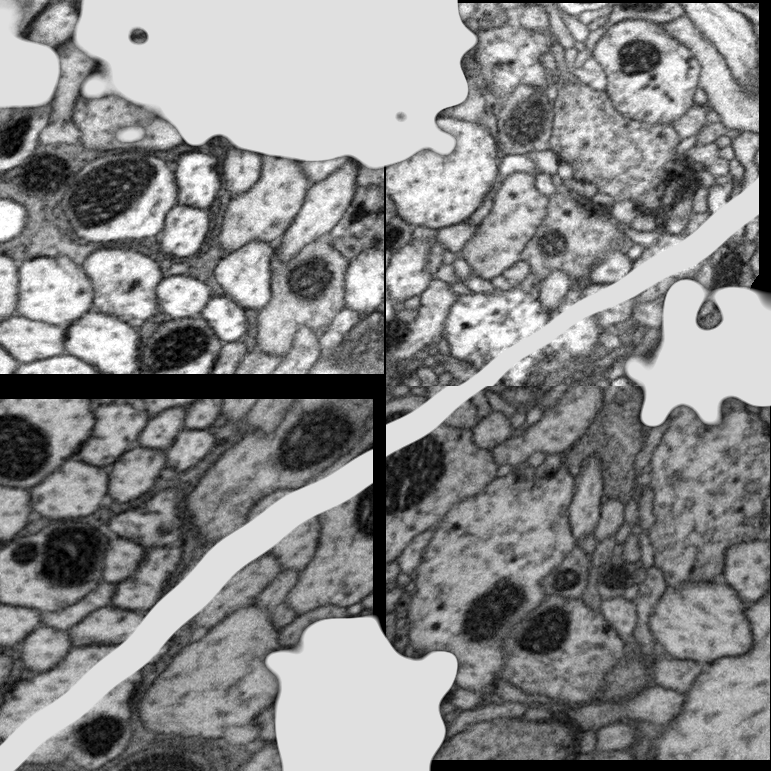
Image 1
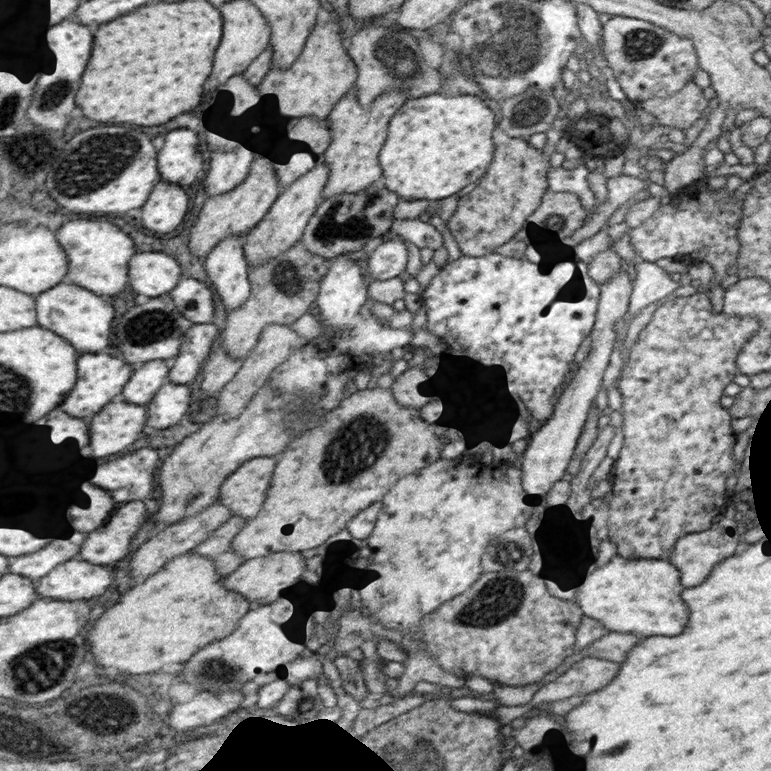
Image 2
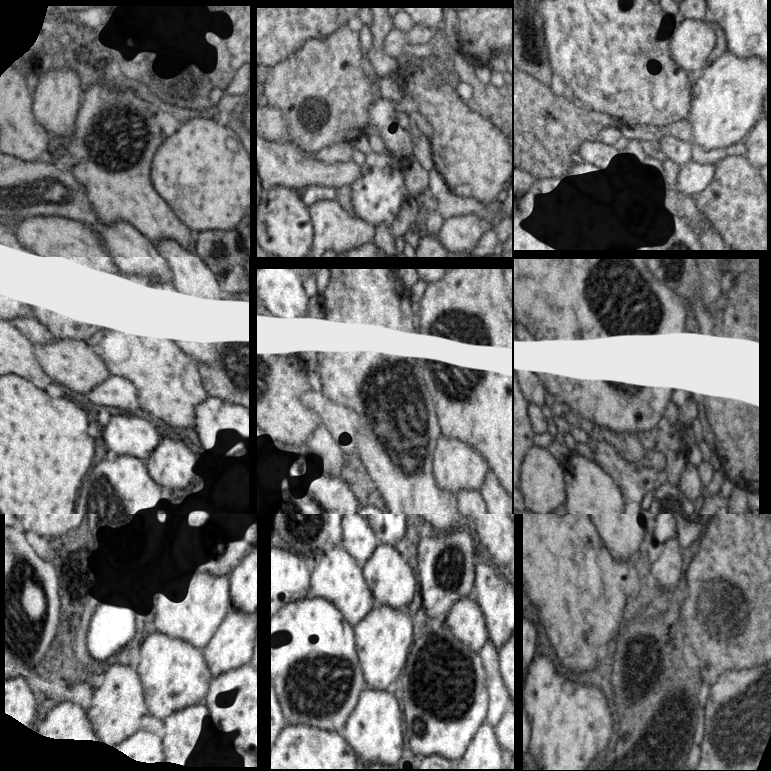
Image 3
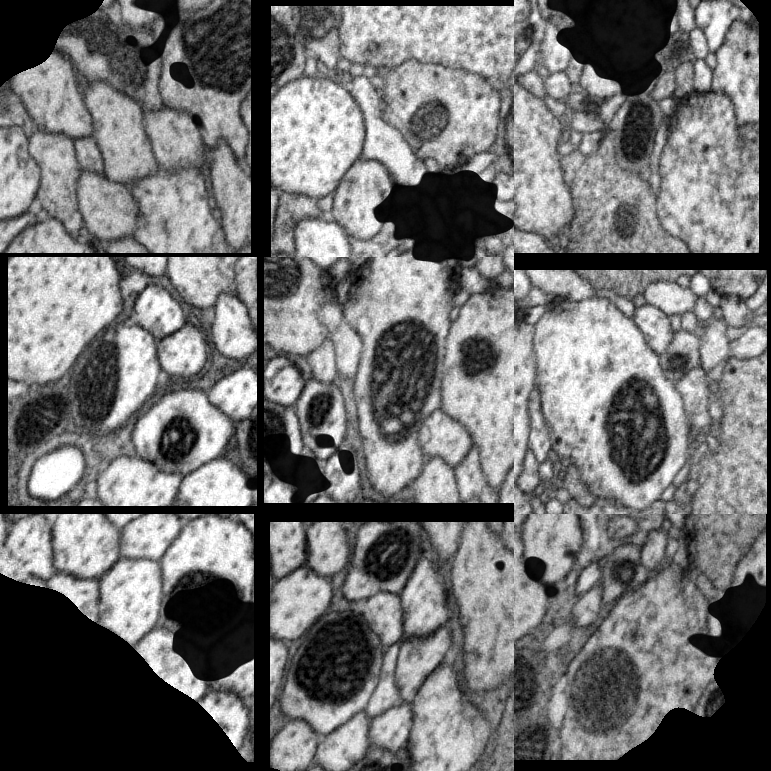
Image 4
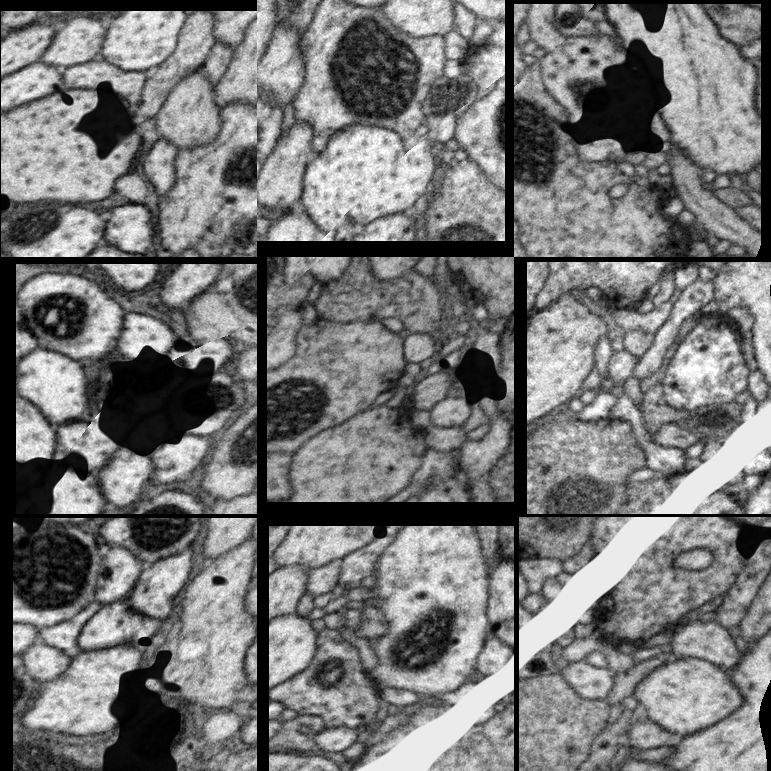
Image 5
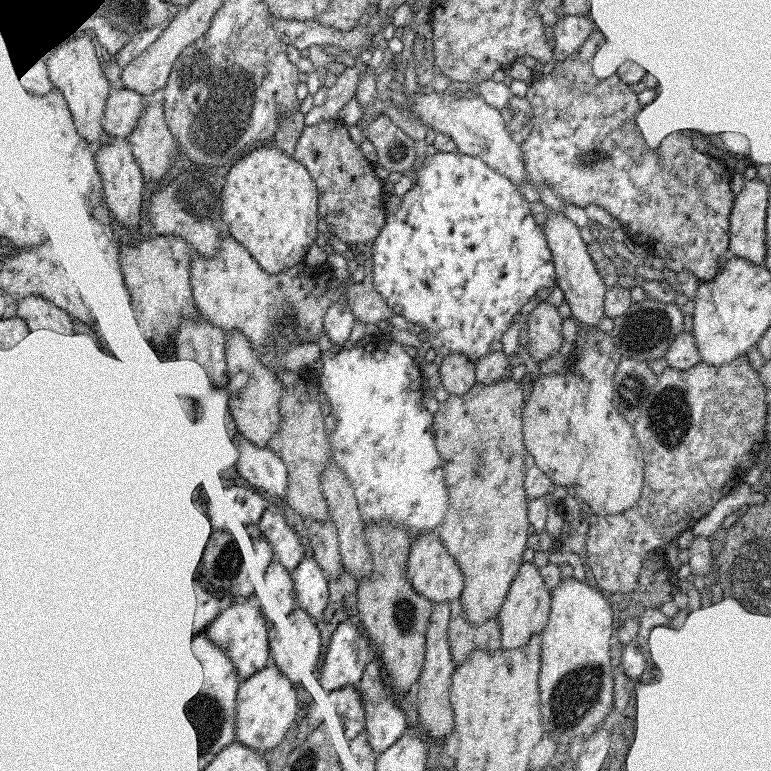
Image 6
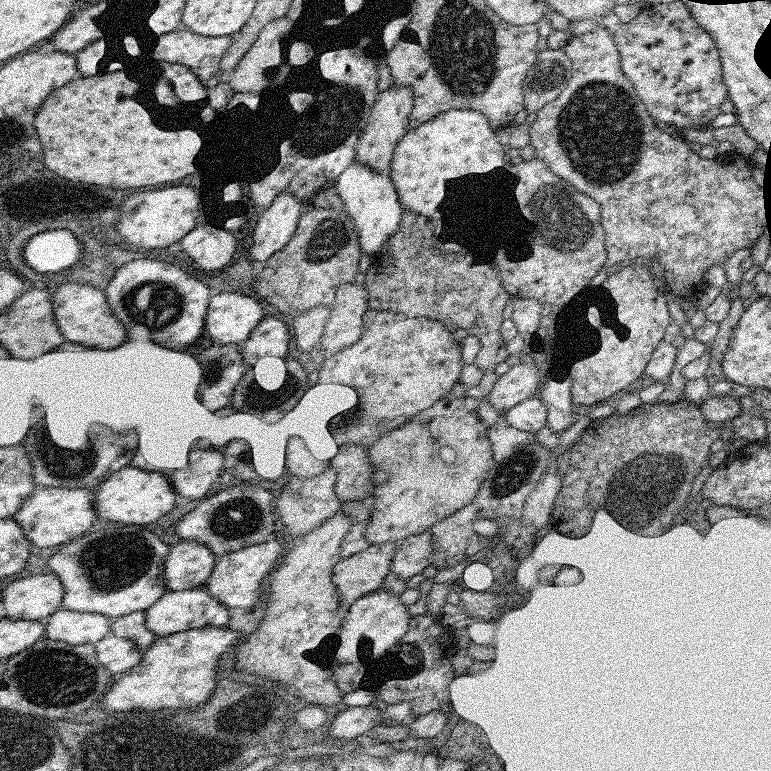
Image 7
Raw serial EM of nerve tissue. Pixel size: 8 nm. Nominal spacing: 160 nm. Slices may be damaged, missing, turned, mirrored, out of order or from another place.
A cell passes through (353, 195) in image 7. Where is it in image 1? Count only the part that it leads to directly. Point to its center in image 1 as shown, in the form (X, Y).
(368, 279)

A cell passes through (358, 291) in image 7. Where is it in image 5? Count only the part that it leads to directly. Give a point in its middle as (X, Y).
(280, 347)

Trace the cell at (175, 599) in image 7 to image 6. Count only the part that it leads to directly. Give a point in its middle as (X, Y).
(404, 761)

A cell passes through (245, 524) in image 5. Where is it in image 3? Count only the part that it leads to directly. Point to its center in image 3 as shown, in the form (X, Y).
(495, 524)

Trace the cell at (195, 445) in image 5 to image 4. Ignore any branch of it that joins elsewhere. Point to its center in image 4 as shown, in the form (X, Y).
(344, 482)

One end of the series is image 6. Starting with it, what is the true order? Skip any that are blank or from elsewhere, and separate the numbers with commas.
6, 2, 1, 3, 4, 5, 7

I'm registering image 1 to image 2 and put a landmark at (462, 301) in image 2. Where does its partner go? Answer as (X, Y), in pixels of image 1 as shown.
(473, 327)

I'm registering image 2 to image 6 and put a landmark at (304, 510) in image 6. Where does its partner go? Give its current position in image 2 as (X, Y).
(219, 356)

